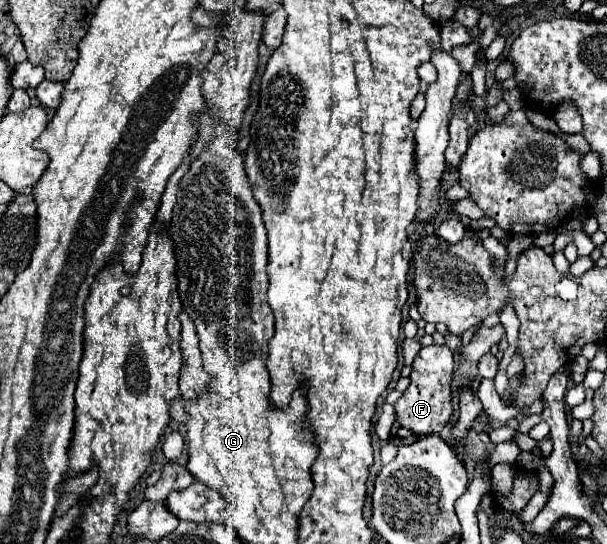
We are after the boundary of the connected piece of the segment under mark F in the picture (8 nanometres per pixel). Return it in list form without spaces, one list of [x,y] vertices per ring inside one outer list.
[[[431,345],[423,347],[419,355],[415,357],[411,365],[411,383],[399,397],[399,401],[393,405],[397,423],[405,429],[411,429],[417,435],[433,435],[441,433],[453,417],[453,393],[451,393],[451,381],[453,381],[453,371],[455,371],[455,361],[453,361],[453,351],[447,345]]]

